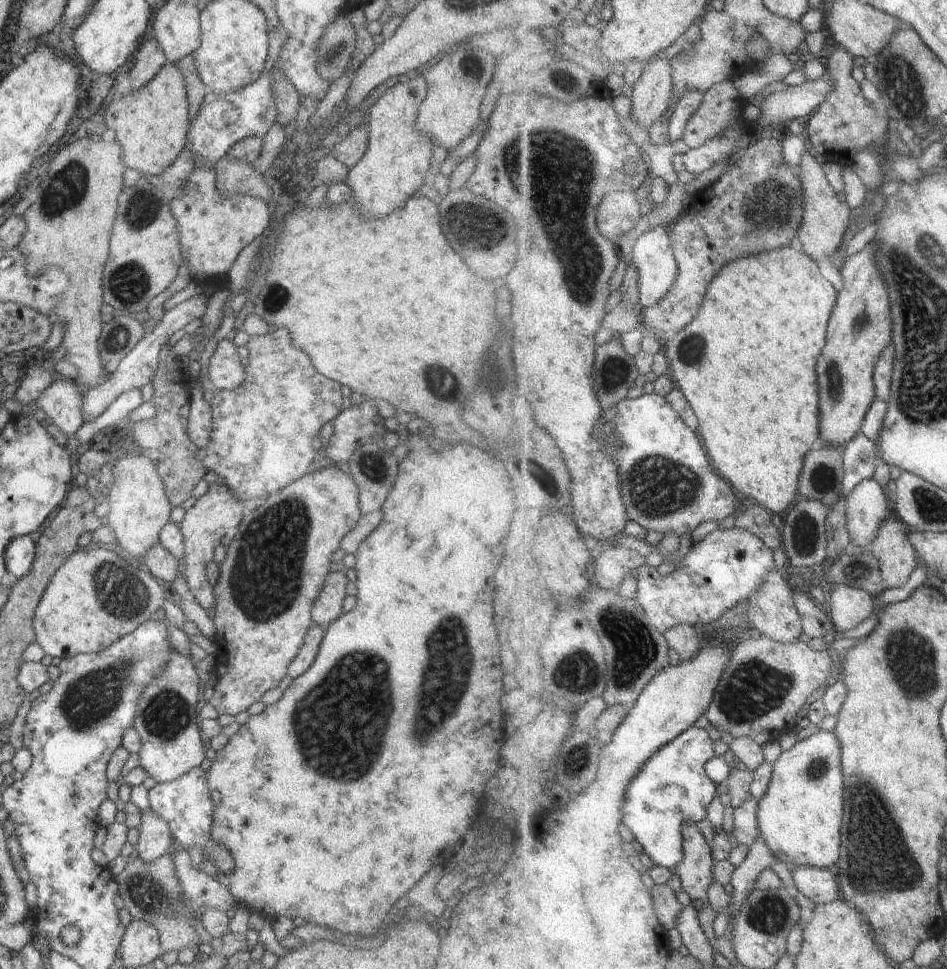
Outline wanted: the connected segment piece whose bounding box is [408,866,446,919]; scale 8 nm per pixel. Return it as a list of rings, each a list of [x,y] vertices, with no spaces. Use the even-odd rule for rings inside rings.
[[[434,866],[408,894],[410,905],[420,908],[425,915],[430,914],[435,919],[440,918],[445,910],[445,902],[435,894],[435,885],[444,877],[444,868]]]

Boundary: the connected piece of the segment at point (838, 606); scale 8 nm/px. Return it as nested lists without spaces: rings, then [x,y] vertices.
[[[835,584],[833,586],[830,606],[832,618],[837,630],[850,632],[872,617],[877,604],[875,597],[862,588],[854,588],[848,584]]]

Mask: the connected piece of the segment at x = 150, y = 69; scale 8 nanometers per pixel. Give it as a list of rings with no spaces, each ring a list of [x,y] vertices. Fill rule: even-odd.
[[[149,35],[141,42],[136,54],[136,62],[130,70],[130,92],[142,88],[152,80],[167,62],[160,42],[153,35]]]

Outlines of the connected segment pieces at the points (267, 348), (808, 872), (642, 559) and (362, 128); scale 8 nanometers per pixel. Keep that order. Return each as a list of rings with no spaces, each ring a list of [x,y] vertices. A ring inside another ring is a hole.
[[[273,328],[266,336],[249,338],[245,346],[249,352],[246,383],[233,392],[215,392],[209,402],[212,413],[210,444],[196,450],[198,462],[208,472],[212,471],[225,479],[226,487],[242,502],[263,500],[268,494],[282,490],[290,482],[308,474],[316,456],[312,441],[319,436],[320,428],[343,410],[342,385],[320,374],[314,368],[311,356],[292,346],[286,328]]]
[[[798,866],[791,870],[795,879],[795,889],[800,890],[817,905],[842,898],[836,869]]]
[[[619,544],[607,548],[598,560],[593,564],[596,575],[596,583],[602,584],[602,588],[620,590],[626,576],[631,570],[646,566],[646,557],[634,549],[620,547]]]
[[[363,121],[360,126],[354,128],[341,142],[333,147],[330,155],[351,169],[366,154],[368,142],[369,128],[366,121]]]

